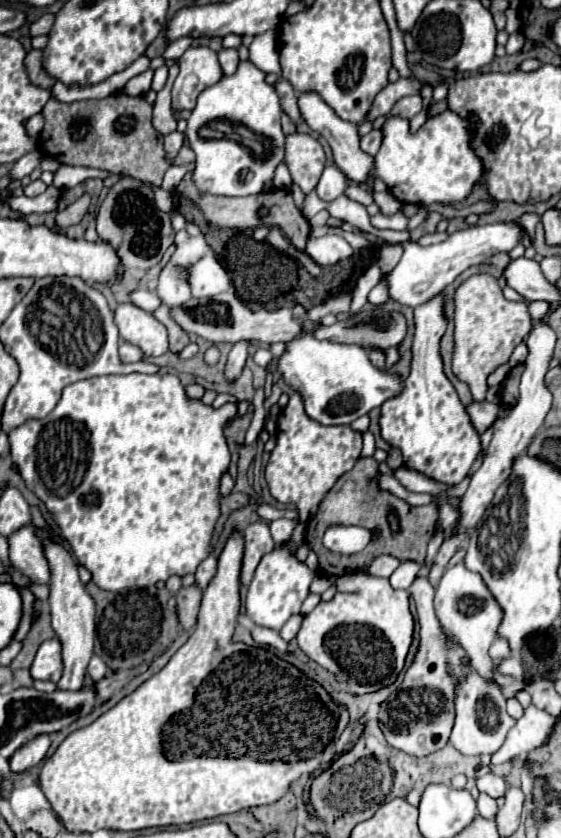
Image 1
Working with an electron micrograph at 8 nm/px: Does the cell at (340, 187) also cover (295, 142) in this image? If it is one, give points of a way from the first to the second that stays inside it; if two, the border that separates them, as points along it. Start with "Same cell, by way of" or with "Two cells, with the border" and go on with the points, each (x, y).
Two cells, with the border (316, 190), (316, 187), (320, 182), (320, 177), (322, 176), (325, 166), (327, 166), (328, 163)

